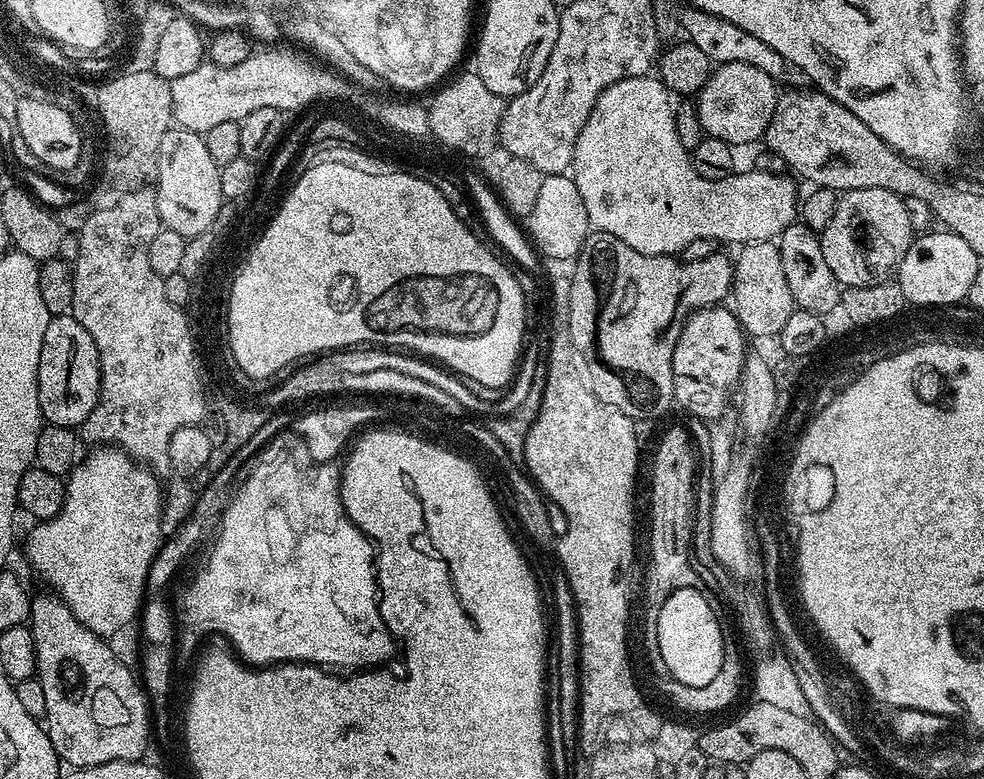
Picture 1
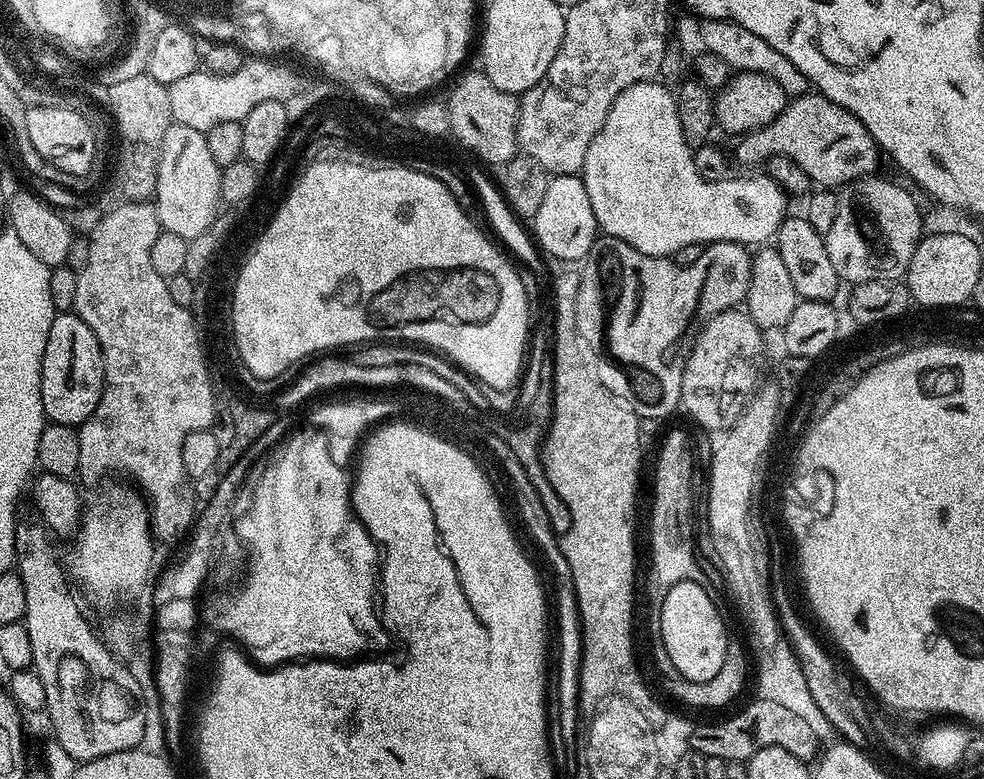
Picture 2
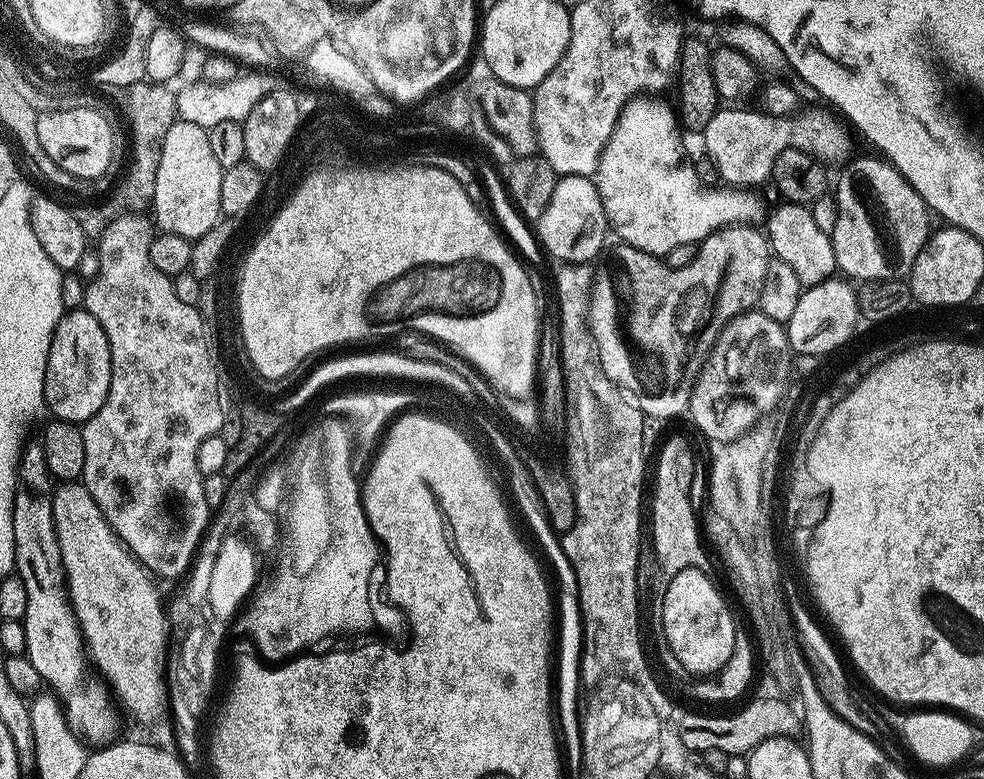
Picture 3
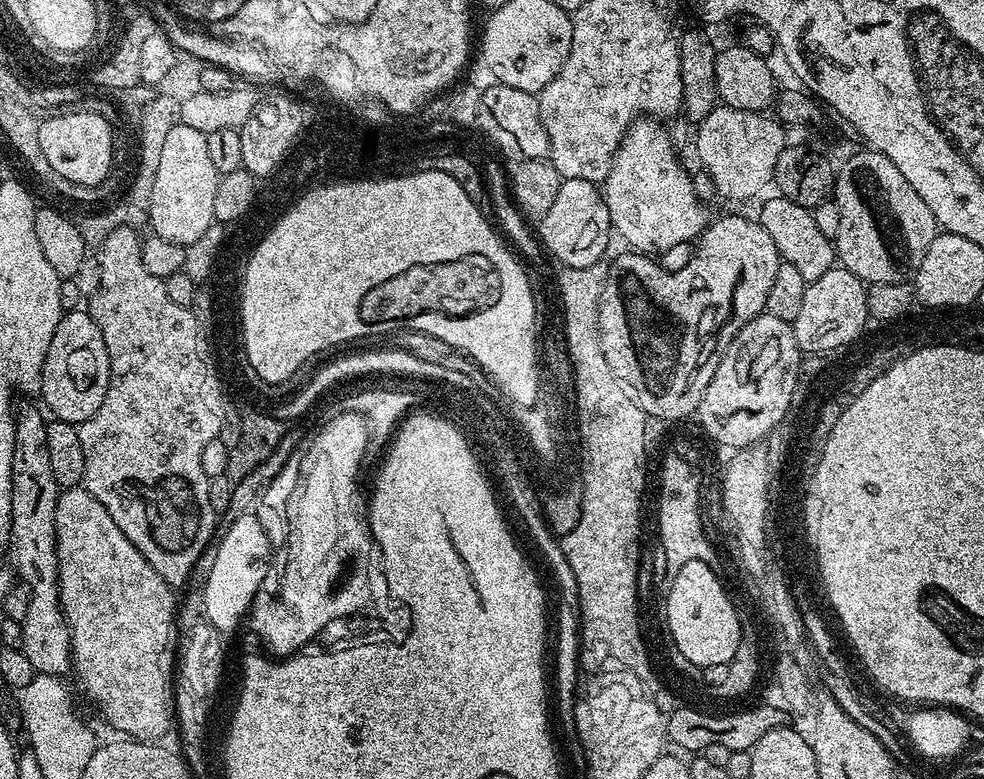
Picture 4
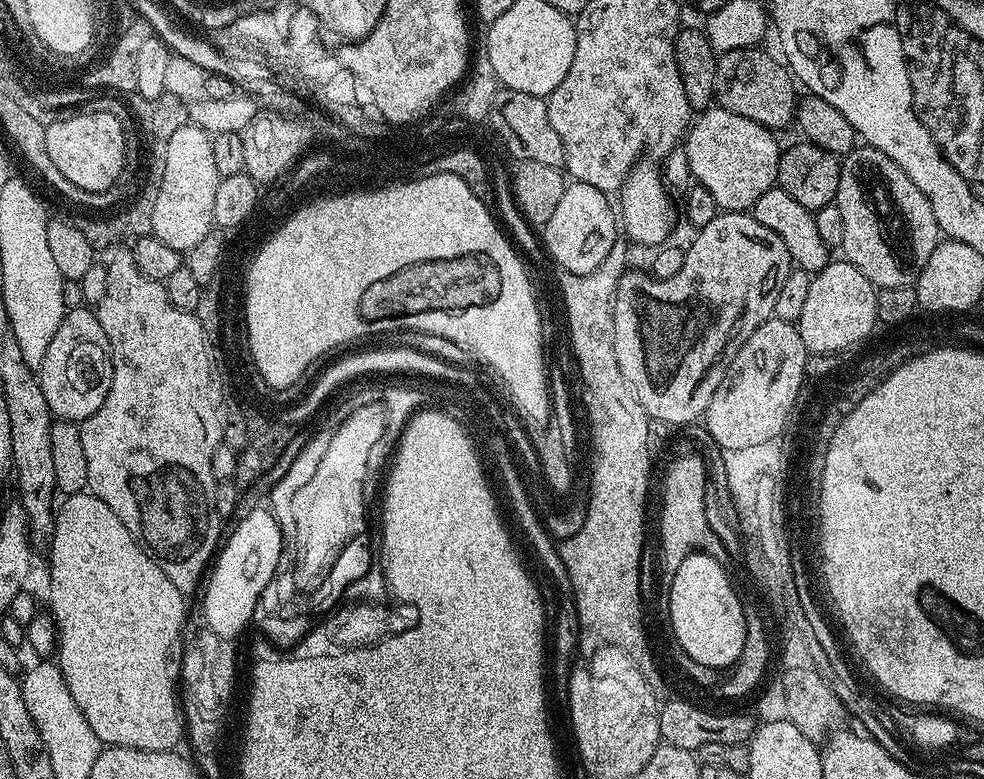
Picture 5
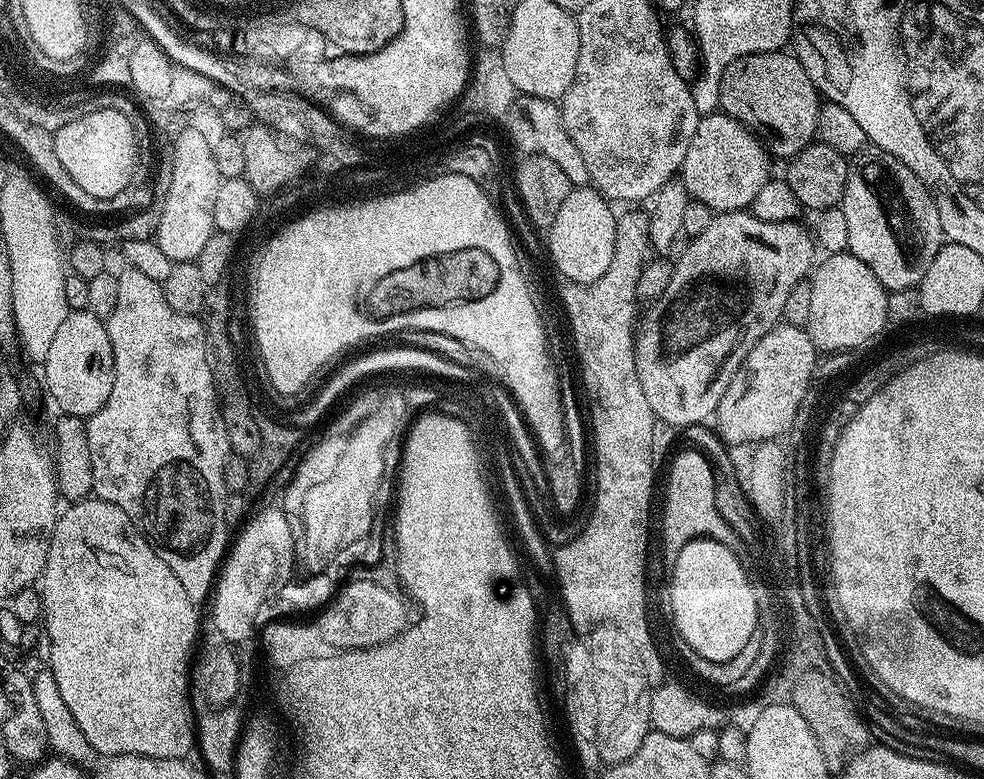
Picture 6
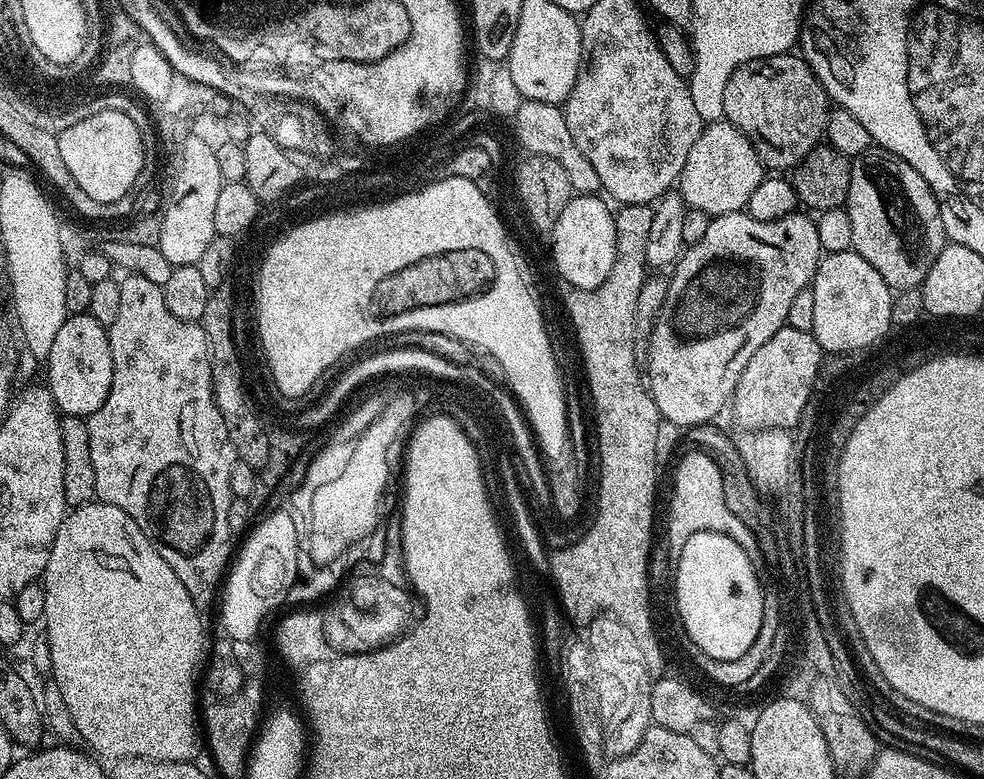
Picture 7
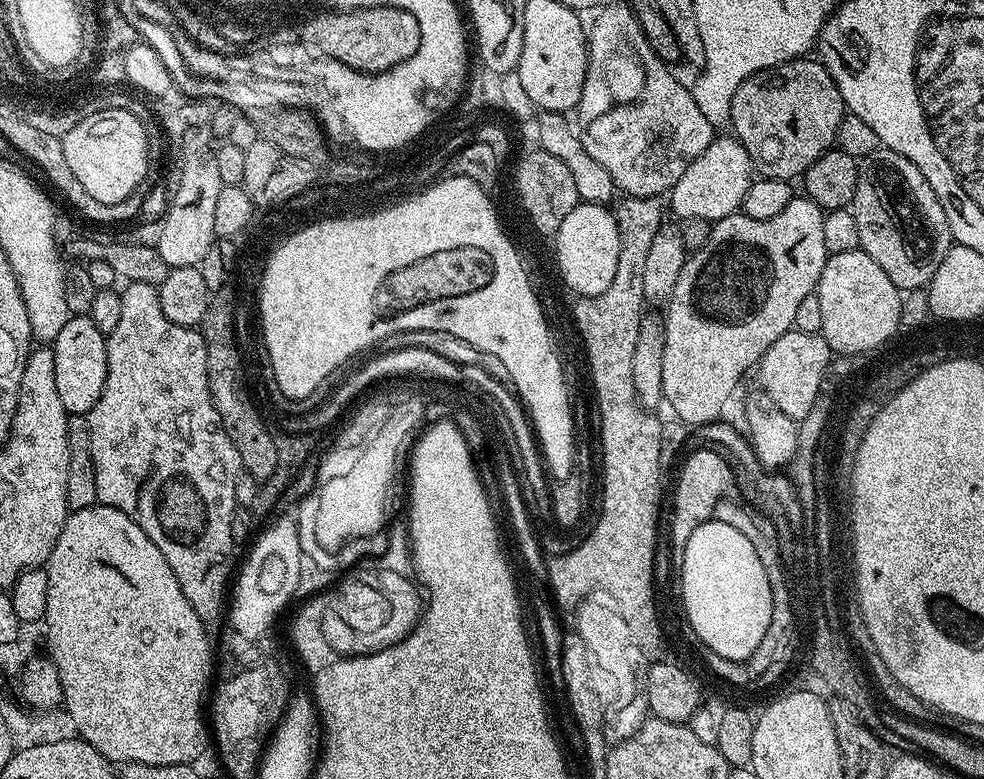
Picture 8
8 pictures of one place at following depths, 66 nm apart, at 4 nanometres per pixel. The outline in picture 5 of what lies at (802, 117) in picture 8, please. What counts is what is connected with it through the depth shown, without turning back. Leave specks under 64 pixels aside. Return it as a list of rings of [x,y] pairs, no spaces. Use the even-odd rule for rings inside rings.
[[[763,47],[739,48],[729,52],[719,53],[717,62],[717,82],[715,103],[721,108],[730,110],[734,114],[742,114],[742,118],[750,118],[750,122],[758,122],[764,128],[781,130],[787,124],[793,123],[798,103],[797,81],[791,71],[783,63],[780,64],[768,52],[763,52]]]

